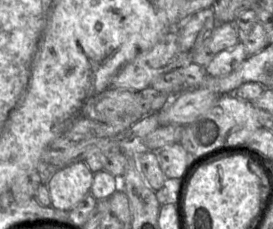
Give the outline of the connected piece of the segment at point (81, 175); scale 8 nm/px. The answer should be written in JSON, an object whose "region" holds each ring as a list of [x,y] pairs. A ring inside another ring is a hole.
{"region":[[[77,161],[59,169],[50,179],[48,188],[51,205],[70,211],[88,193],[94,180],[94,173],[84,161]]]}

